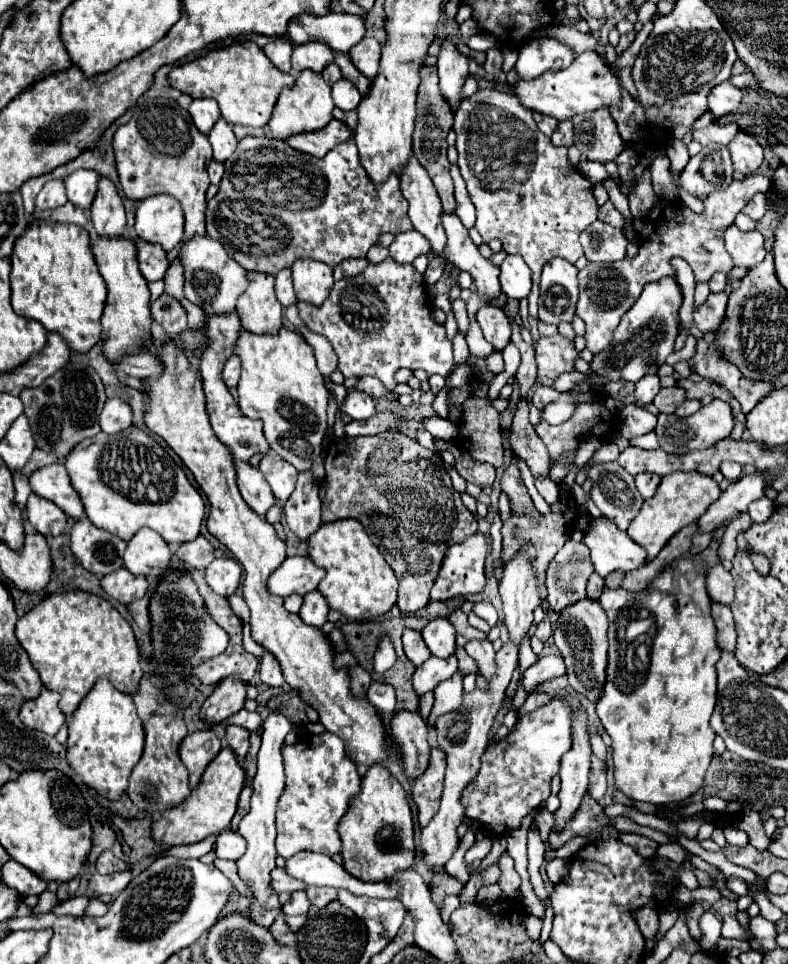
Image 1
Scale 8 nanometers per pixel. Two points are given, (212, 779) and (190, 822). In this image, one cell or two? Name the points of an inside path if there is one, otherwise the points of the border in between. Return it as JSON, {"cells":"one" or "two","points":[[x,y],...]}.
{"cells":"one","points":[[214,802]]}

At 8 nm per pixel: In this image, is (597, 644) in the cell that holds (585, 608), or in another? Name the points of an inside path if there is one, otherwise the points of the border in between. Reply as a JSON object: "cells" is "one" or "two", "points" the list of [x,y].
{"cells":"one","points":[[593,626]]}

